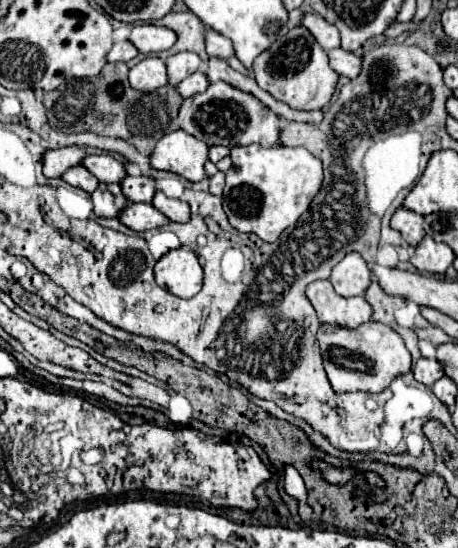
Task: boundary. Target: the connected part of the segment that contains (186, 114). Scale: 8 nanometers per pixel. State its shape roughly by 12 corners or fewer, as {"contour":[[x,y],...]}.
{"contour":[[227,82],[183,100],[209,146],[279,146],[281,118]]}

